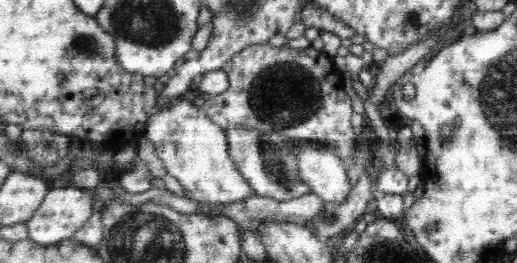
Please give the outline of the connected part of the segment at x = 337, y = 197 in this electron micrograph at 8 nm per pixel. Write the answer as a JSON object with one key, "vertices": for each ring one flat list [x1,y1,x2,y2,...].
{"vertices":[[298,142,294,146,294,156,297,159,297,171,299,180,309,185,309,188,321,200,331,202,336,208,342,200,347,198,352,187,350,186,349,175,347,175,346,161,341,159,337,152,325,150,325,148,311,148,309,144]]}

